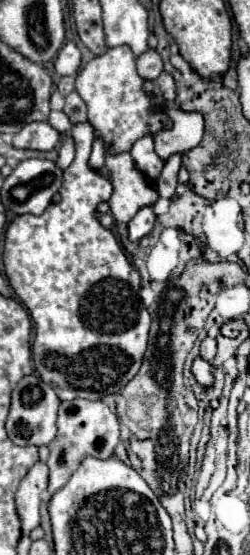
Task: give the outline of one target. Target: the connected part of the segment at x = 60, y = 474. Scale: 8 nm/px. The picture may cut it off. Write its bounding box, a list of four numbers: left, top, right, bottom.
[48,399,120,495]

